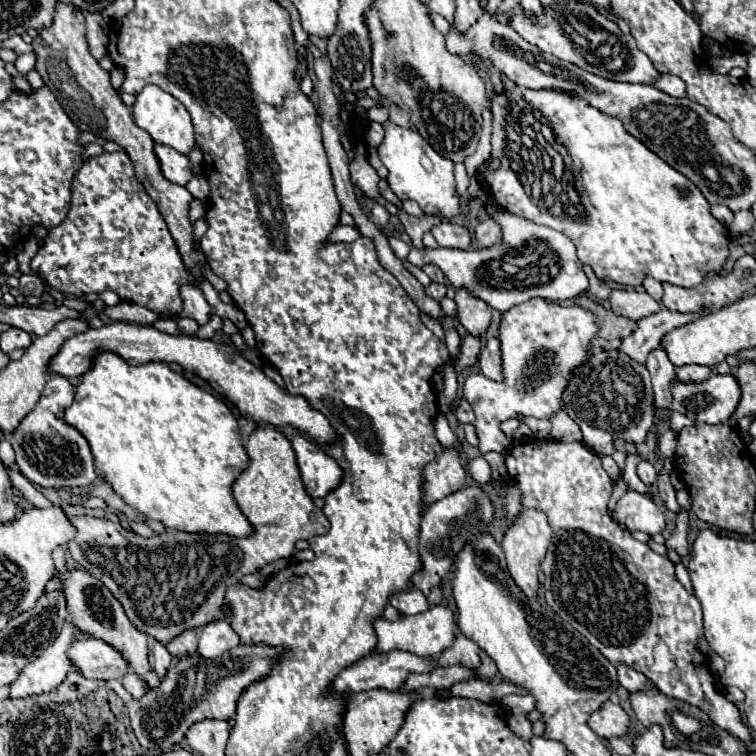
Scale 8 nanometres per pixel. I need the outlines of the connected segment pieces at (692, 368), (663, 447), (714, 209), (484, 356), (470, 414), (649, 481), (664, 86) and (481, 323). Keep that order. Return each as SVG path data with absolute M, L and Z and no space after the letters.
M687 364L677 370L677 380L681 382L703 382L709 376L711 376L711 368L701 364Z
M665 430L659 436L659 450L665 458L673 458L675 454L675 446L677 446L677 434L673 430Z
M715 204L715 206L711 206L711 214L713 214L723 226L729 226L729 224L733 222L733 212L731 212L727 206Z
M493 336L485 342L485 346L481 348L481 354L479 354L479 368L481 368L481 374L491 378L491 380L503 380L503 374L501 374L501 346L499 346L499 340Z
M459 400L459 404L457 404L457 408L455 408L455 416L459 418L459 422L461 424L473 424L473 420L475 420L475 412L473 412L473 408L469 406L469 402L467 400Z
M641 462L639 466L637 466L637 474L639 474L639 478L651 488L653 486L653 482L657 480L657 470L653 468L653 464L649 464L649 462Z
M665 74L665 76L661 76L657 82L655 82L655 88L659 88L659 90L663 90L665 94L669 94L669 96L675 96L675 98L681 98L681 96L685 96L685 82L681 80L681 78L677 78L677 76L673 76L673 74Z
M465 288L457 290L455 302L459 308L459 322L467 328L467 332L473 336L485 334L489 328L489 322L491 322L491 308L483 300L469 296L469 292L465 292Z

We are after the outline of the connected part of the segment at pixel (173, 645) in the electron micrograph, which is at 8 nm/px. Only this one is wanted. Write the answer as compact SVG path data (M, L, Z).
M185 630L181 632L181 636L175 636L169 644L167 650L173 656L193 656L197 652L197 642L199 642L199 630Z

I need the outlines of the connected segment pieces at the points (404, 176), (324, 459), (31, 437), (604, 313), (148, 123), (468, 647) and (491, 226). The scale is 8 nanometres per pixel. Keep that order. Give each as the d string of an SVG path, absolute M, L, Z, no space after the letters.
M389 120L383 122L383 128L385 128L385 140L379 146L379 158L389 170L387 182L391 190L401 200L415 200L429 216L439 216L439 218L459 216L463 212L463 206L461 206L461 196L457 194L457 188L455 188L453 162L449 158L439 156L421 138L419 132L401 128Z
M295 436L291 440L297 454L297 464L301 468L305 490L311 498L325 498L343 480L343 468L315 442Z
M51 374L37 406L21 420L15 432L9 434L9 442L15 450L15 460L25 478L43 488L77 488L95 482L95 460L91 448L77 432L77 428L65 424L63 412L71 406L75 398L75 386L65 376Z
M583 294L583 296L577 300L577 304L583 306L583 308L587 308L587 310L591 310L591 312L595 312L595 314L601 318L603 324L601 324L601 330L599 330L599 334L597 334L597 340L601 340L601 342L615 340L615 338L625 338L625 336L629 336L631 332L635 332L635 328L637 328L637 322L635 322L635 320L629 320L629 318L625 318L625 316L613 314L613 312L607 310L601 302L593 300L593 298L587 296L587 294Z
M155 84L145 86L137 96L135 96L135 104L133 104L133 118L135 124L143 130L147 130L151 134L151 138L155 142L167 144L175 150L179 150L181 154L189 154L193 144L195 144L195 136L193 136L193 124L191 124L191 116L185 110L185 106L175 100L173 96L169 96L167 92L163 92L161 88L157 88Z
M459 632L453 646L447 648L439 658L439 666L453 666L461 664L469 670L477 670L481 660L479 660L479 646L475 642L465 642L465 636Z
M489 216L475 228L475 240L481 248L489 248L501 240L501 226Z

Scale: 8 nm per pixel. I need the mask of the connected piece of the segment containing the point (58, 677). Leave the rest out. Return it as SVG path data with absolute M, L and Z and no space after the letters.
M71 620L65 622L57 640L37 660L29 662L19 674L19 678L11 684L9 698L25 698L57 688L73 666L67 656L67 648L75 642L77 634L77 626Z

